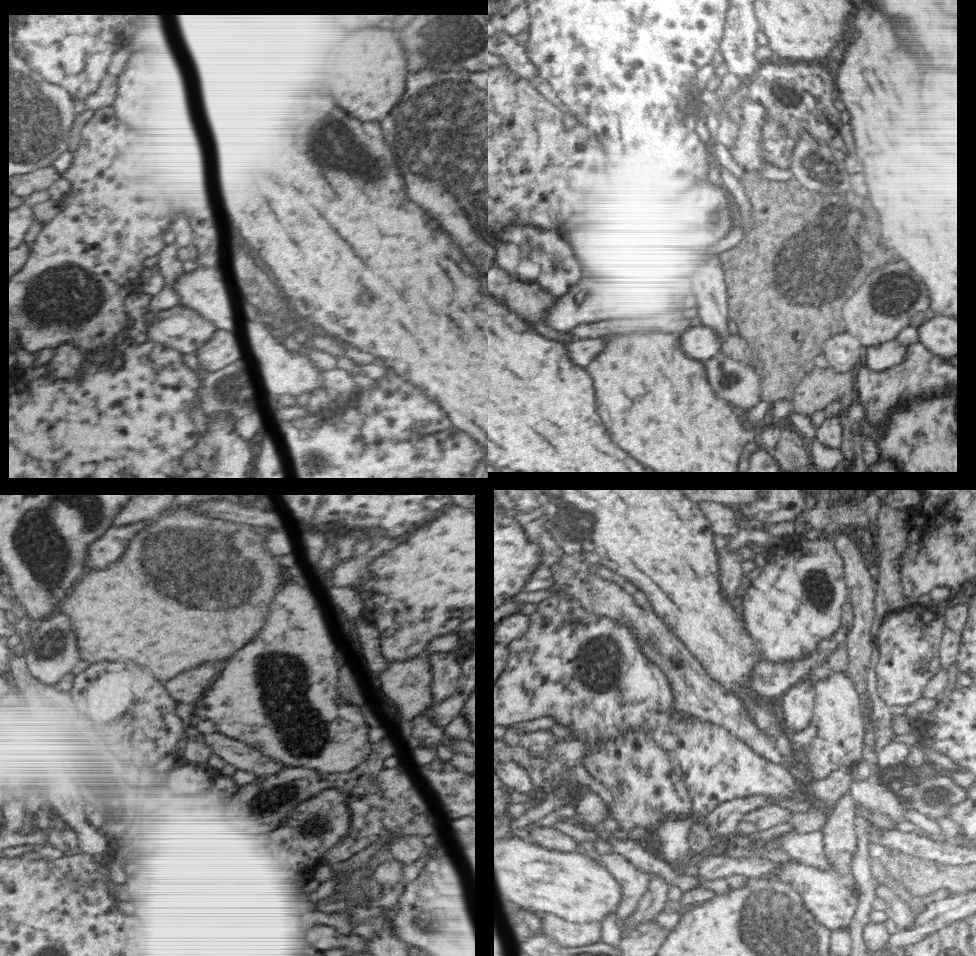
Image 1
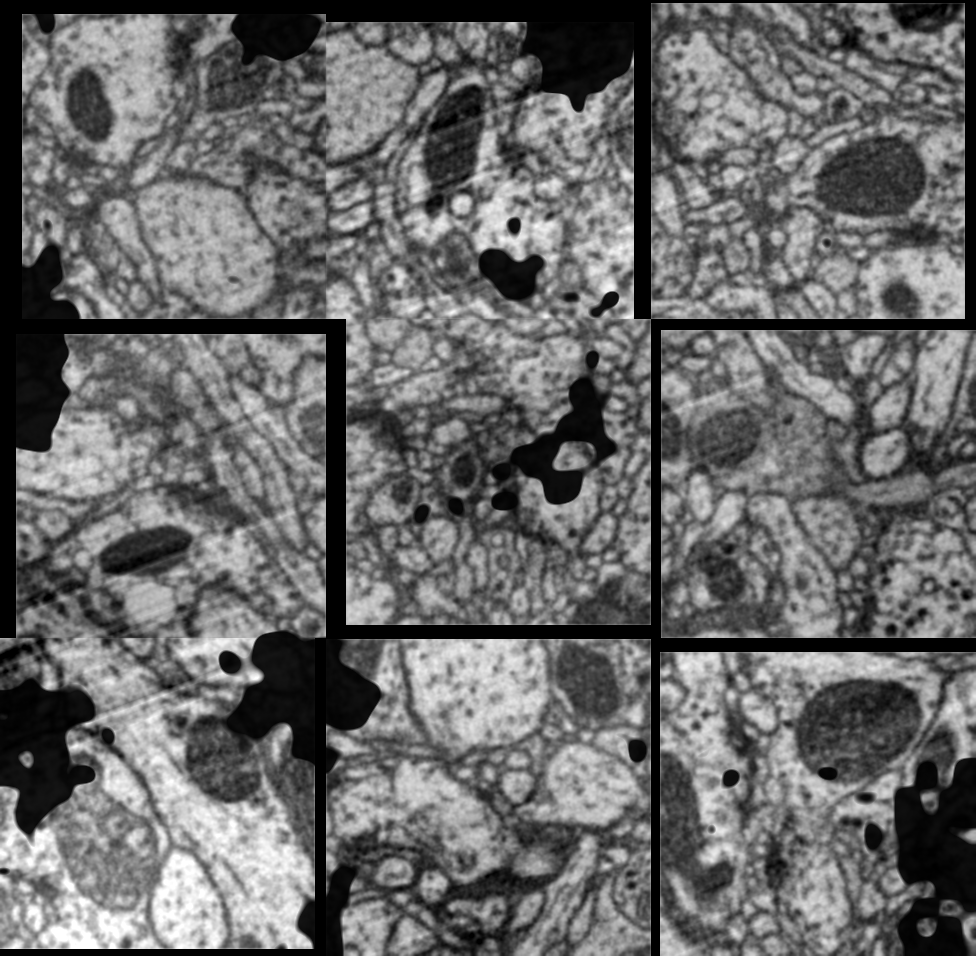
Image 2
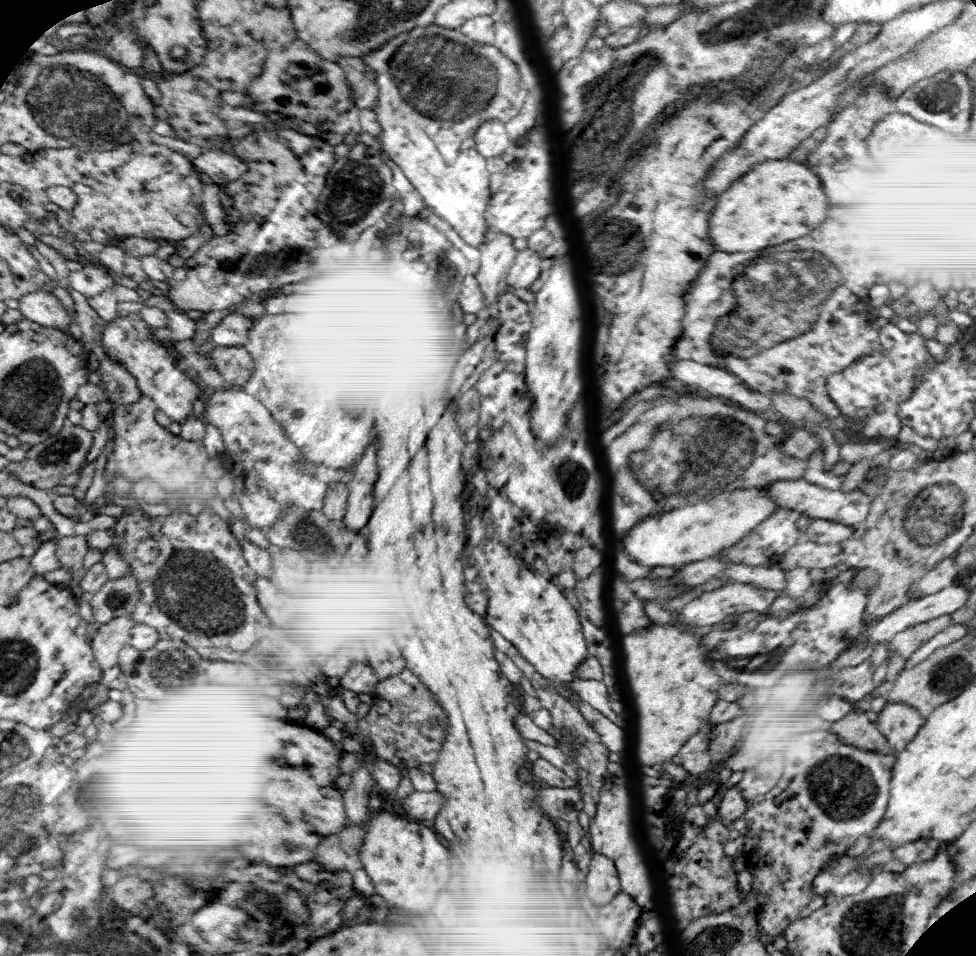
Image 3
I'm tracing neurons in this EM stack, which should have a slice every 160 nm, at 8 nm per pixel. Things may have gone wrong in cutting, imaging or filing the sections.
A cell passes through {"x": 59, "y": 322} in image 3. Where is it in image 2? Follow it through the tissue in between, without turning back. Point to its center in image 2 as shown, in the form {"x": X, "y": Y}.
{"x": 604, "y": 531}

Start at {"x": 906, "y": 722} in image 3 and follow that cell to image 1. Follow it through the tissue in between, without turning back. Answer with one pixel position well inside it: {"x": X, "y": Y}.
{"x": 948, "y": 338}

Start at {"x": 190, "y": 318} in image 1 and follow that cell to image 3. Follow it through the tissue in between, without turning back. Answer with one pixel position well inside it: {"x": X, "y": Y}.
{"x": 492, "y": 140}

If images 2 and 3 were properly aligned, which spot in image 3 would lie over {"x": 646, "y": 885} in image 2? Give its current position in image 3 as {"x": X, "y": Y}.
{"x": 426, "y": 738}

